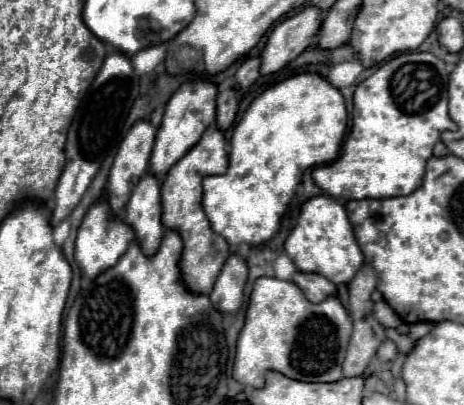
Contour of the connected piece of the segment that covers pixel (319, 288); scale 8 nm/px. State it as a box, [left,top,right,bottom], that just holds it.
[293,271,337,303]

